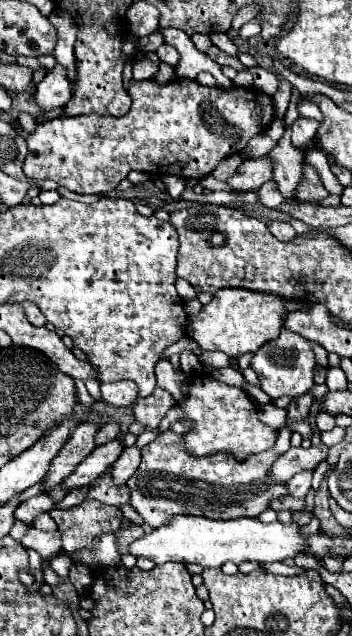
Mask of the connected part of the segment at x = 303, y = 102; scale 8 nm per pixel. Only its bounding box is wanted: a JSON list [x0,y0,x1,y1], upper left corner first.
[297,95,321,121]

